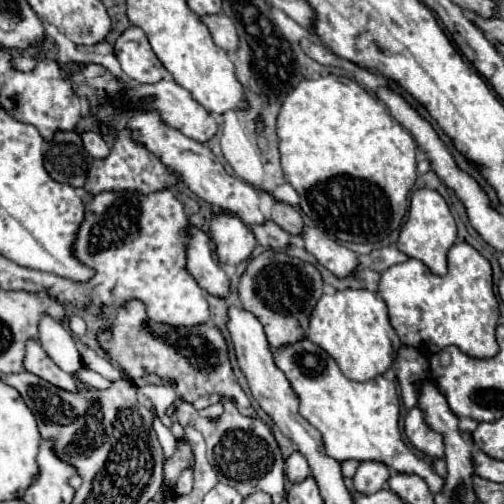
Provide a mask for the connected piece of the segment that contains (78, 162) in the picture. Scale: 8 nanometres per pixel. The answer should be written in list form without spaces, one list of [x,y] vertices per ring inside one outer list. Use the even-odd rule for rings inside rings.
[[[76,131],[56,133],[44,153],[44,167],[58,183],[84,187],[88,175],[88,159],[82,137]]]

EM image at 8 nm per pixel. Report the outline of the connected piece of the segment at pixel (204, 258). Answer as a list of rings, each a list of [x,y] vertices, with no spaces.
[[[190,229],[190,245],[188,245],[188,263],[186,269],[196,279],[196,283],[206,289],[214,297],[228,297],[230,295],[230,279],[226,277],[214,241],[202,233],[200,229]]]

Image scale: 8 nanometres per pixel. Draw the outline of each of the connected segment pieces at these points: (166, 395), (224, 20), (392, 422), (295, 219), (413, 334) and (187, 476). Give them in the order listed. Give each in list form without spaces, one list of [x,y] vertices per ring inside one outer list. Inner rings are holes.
[[[144,385],[138,389],[140,403],[144,407],[150,407],[166,427],[172,427],[170,417],[164,413],[170,405],[170,395],[174,395],[174,389],[170,385]]]
[[[220,13],[218,17],[202,17],[202,21],[206,21],[206,25],[214,37],[214,43],[218,47],[222,47],[226,53],[234,53],[238,49],[238,45],[240,45],[238,31],[224,13]]]
[[[310,339],[274,349],[274,361],[286,373],[294,393],[300,399],[300,415],[322,433],[326,455],[340,463],[348,459],[360,463],[378,461],[396,473],[422,477],[428,483],[430,493],[438,493],[442,489],[444,479],[432,469],[428,461],[420,459],[402,441],[398,427],[400,399],[394,381],[388,381],[382,375],[366,383],[350,381],[342,375],[336,361]]]
[[[274,203],[274,207],[272,207],[272,221],[278,223],[290,235],[302,235],[302,229],[304,229],[302,215],[290,205]]]
[[[454,243],[448,253],[448,273],[444,277],[438,277],[430,273],[430,269],[418,261],[408,259],[406,263],[394,265],[382,273],[378,295],[388,305],[388,317],[390,323],[400,337],[404,345],[416,347],[424,355],[436,355],[444,347],[454,345],[462,353],[470,357],[494,357],[498,353],[498,341],[496,341],[496,323],[500,319],[498,311],[498,297],[494,293],[494,279],[492,279],[492,267],[490,263],[468,243]]]
[[[184,471],[184,475],[180,475],[176,487],[174,487],[174,493],[176,495],[186,495],[192,491],[192,471]]]

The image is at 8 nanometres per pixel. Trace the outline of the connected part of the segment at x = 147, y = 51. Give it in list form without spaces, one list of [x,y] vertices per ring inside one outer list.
[[[130,27],[118,37],[118,45],[114,45],[114,55],[120,61],[124,75],[138,83],[158,83],[170,77],[168,69],[154,55],[140,27]]]

